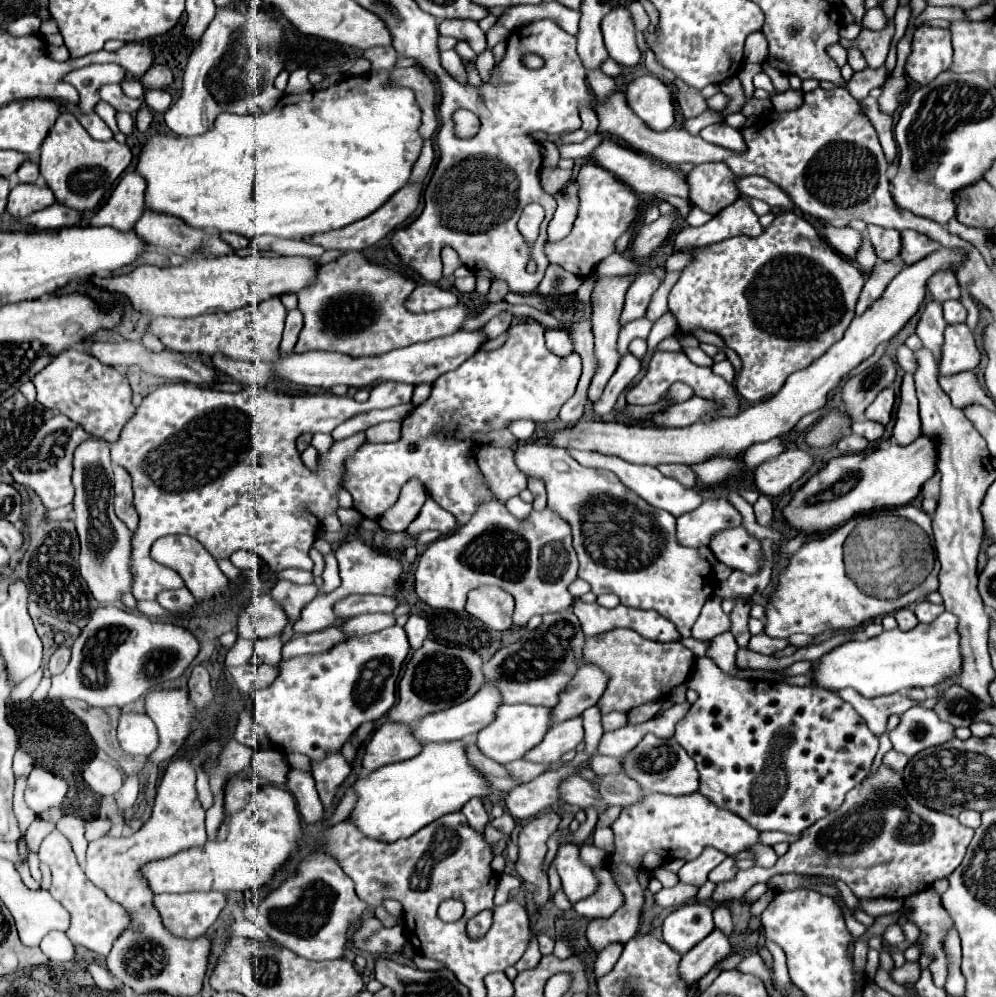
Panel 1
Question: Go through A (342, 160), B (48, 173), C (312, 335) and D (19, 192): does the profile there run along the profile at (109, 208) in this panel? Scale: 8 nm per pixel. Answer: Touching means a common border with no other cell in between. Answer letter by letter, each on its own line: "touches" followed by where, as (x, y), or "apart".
A: touches (145, 183)
B: touches (113, 189)
C: apart
D: apart

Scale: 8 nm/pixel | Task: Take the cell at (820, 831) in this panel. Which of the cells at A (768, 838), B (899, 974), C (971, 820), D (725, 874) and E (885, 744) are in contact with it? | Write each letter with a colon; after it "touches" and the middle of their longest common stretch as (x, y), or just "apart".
A: touches (797, 840)
B: apart
C: touches (964, 824)
D: touches (729, 880)
E: touches (877, 769)

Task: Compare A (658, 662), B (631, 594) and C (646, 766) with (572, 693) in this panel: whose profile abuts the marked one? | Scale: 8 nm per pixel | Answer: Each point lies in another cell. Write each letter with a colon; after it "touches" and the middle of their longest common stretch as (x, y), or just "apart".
A: touches (605, 672)
B: apart
C: apart

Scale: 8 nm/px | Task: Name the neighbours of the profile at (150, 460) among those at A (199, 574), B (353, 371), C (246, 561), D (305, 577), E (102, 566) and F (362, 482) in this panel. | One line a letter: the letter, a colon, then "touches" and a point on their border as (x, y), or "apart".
A: touches (172, 568)
B: touches (392, 381)
C: touches (246, 550)
D: touches (294, 567)
E: touches (130, 561)
F: touches (346, 460)

